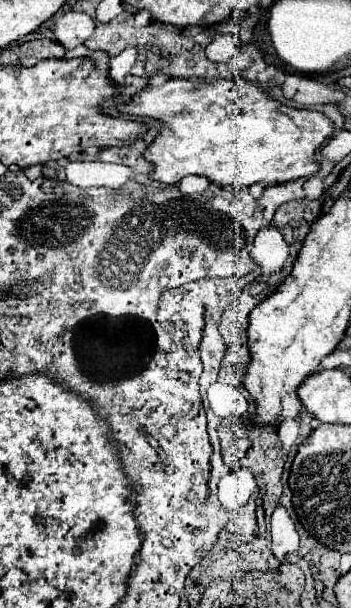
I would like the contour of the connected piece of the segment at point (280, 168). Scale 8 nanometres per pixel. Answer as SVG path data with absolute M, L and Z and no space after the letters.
M202 77L170 79L162 87L146 87L128 105L118 105L122 113L146 115L164 121L160 135L144 151L144 157L154 163L150 177L164 185L174 185L186 175L204 175L216 185L250 187L254 183L288 183L298 177L310 177L320 169L316 149L334 133L334 123L320 111L288 107L272 99L258 83L244 79L206 81Z

